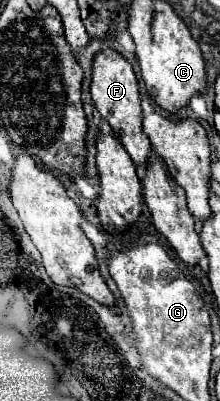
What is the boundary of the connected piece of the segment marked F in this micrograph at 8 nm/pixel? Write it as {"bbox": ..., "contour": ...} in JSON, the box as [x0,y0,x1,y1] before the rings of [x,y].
{"bbox":[90,49,150,163],"contour":[[[104,49],[94,55],[92,61],[92,83],[90,83],[90,95],[100,111],[100,115],[110,123],[114,129],[114,135],[120,139],[128,155],[134,163],[146,163],[150,157],[150,141],[142,131],[142,109],[140,109],[140,91],[138,81],[134,77],[132,65],[114,49]]]}

